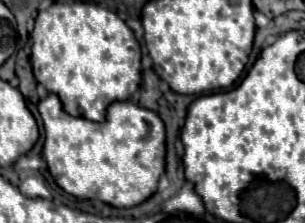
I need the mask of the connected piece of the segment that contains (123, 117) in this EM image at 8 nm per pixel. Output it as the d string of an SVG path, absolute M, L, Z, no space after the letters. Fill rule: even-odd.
M56 95L40 99L38 113L44 121L44 133L46 133L42 157L56 185L60 185L66 193L78 199L98 199L114 207L132 207L156 191L158 179L164 173L164 155L166 155L164 123L156 113L142 109L130 101L116 101L106 109L106 121L96 123L82 117L70 117L68 113L64 113L62 103Z

